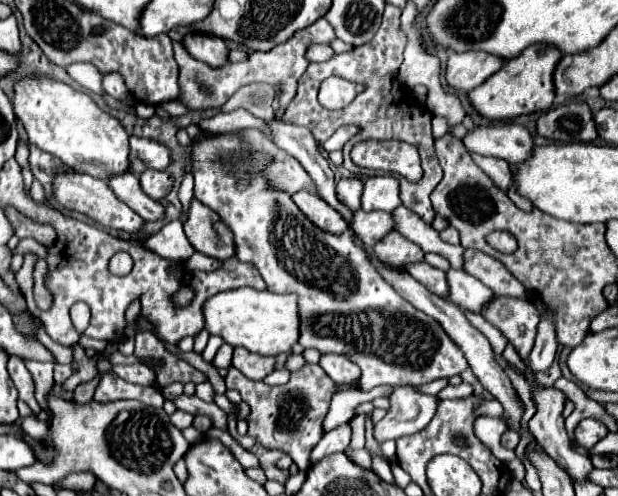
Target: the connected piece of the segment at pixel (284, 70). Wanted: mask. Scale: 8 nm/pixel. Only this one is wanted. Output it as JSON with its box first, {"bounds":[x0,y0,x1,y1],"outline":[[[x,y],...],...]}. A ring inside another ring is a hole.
{"bounds":[174,17,336,119],"outline":[[[322,17],[318,19],[314,25],[294,33],[286,43],[282,45],[276,45],[272,51],[254,51],[246,61],[240,61],[240,63],[228,63],[220,69],[212,69],[208,67],[206,63],[200,63],[196,61],[194,57],[188,55],[188,51],[184,49],[182,43],[174,41],[174,59],[178,61],[178,67],[180,67],[180,87],[182,87],[182,95],[180,95],[180,101],[186,103],[190,107],[190,111],[200,111],[200,109],[210,109],[210,107],[222,107],[240,87],[248,85],[248,83],[258,83],[258,81],[264,81],[264,83],[270,83],[274,87],[282,87],[282,95],[280,95],[280,109],[276,111],[276,119],[282,119],[286,107],[290,105],[290,101],[294,99],[296,95],[296,87],[298,87],[298,79],[302,77],[302,73],[306,71],[308,67],[308,59],[306,59],[306,51],[310,45],[314,43],[324,43],[324,45],[330,45],[332,41],[336,39],[336,33],[334,33],[334,27],[328,25],[328,21]],[[198,83],[204,83],[206,89],[212,91],[212,95],[204,95],[202,87]]]}

